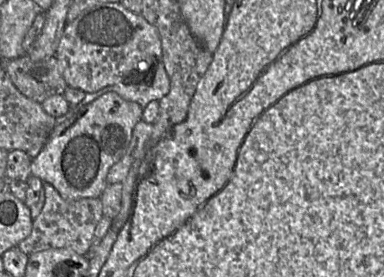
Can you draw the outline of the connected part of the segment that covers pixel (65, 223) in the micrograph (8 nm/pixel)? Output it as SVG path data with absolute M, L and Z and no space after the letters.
M49 183L43 184L45 202L40 214L33 220L30 235L18 245L23 253L30 256L33 253L49 249L71 249L81 256L88 256L95 229L103 215L100 198L82 198L68 200Z

